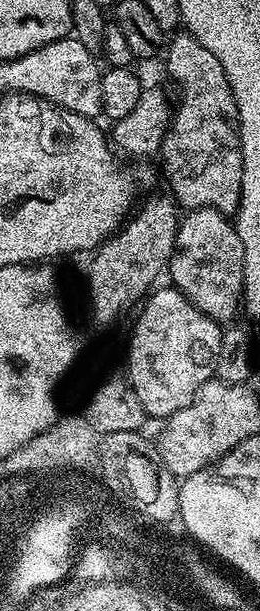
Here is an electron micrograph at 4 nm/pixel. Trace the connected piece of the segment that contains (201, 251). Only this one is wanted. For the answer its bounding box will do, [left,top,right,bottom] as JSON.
[168,206,244,324]

